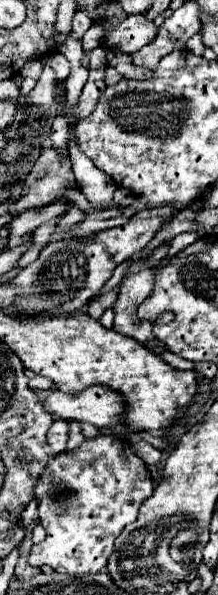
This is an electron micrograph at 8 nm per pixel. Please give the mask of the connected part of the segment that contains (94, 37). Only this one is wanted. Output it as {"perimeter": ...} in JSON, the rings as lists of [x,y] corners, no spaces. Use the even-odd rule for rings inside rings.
{"perimeter":[[[96,22],[93,23],[82,39],[82,46],[85,53],[89,54],[91,50],[100,46],[103,36],[104,30],[102,25]]]}

